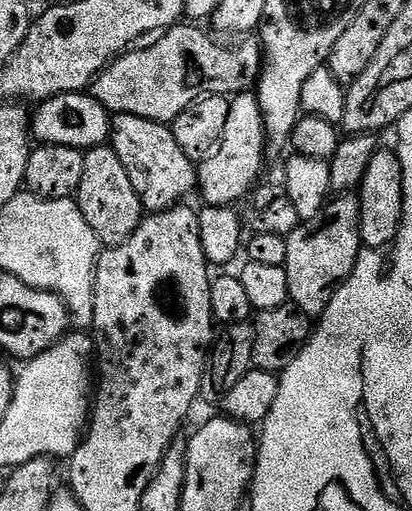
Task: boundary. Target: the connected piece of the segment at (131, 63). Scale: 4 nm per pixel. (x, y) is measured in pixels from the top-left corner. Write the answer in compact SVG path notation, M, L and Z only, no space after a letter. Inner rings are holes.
M184 26L168 28L153 47L129 49L112 60L92 84L91 95L112 115L133 115L170 125L188 106L208 95L231 97L255 88L266 62L255 38L245 38L237 47L223 47L200 28L203 26Z

